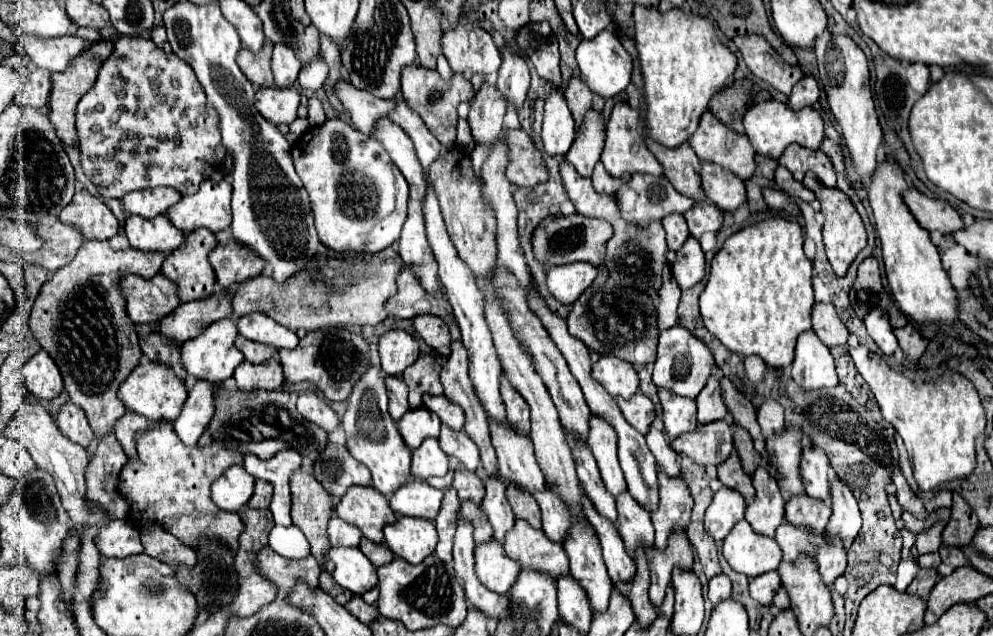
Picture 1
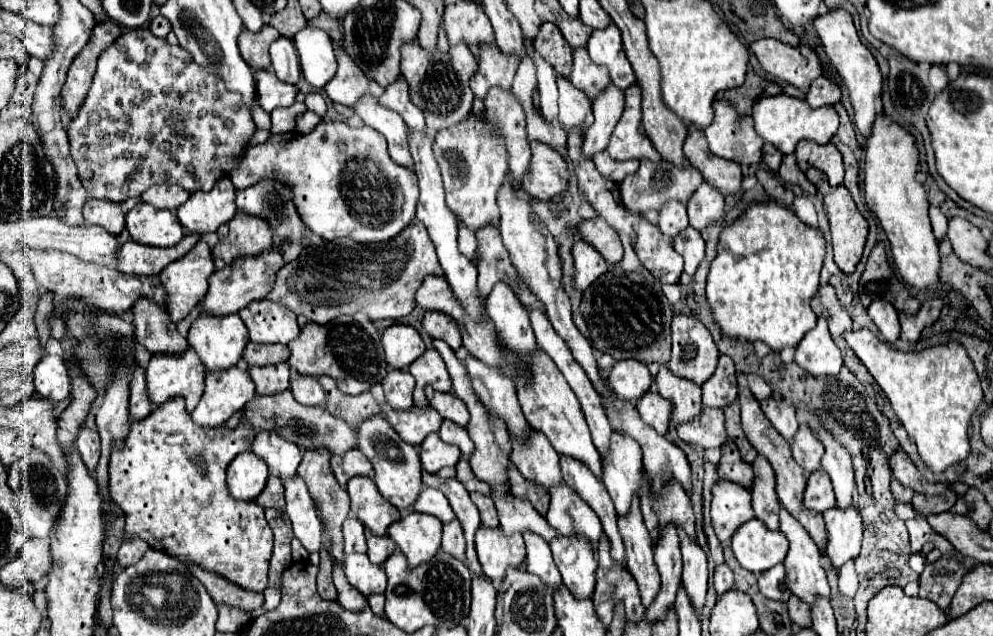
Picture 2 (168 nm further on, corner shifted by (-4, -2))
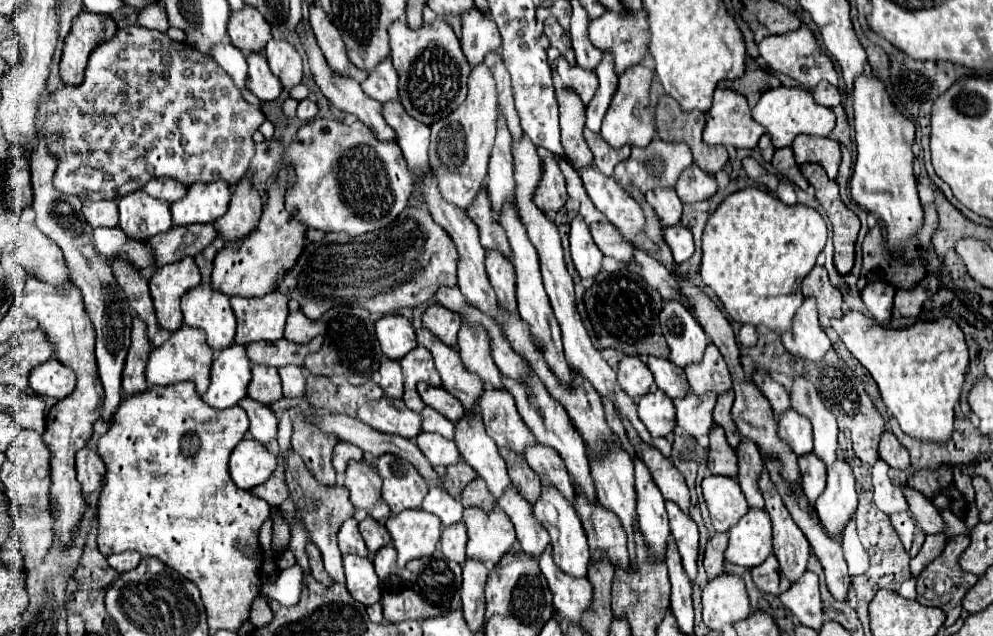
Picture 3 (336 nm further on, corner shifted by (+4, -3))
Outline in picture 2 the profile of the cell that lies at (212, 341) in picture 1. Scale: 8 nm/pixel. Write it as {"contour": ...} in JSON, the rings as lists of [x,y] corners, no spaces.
{"contour":[[[202,315],[202,319],[196,319],[190,327],[188,333],[188,343],[190,347],[198,353],[202,365],[206,371],[224,371],[240,363],[242,353],[248,345],[248,331],[246,325],[238,315],[228,315],[228,317],[214,317],[214,315]]]}

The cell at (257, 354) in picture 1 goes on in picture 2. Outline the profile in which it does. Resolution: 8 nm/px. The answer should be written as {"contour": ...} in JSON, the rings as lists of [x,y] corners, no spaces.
{"contour":[[[248,343],[244,351],[244,361],[248,365],[274,365],[288,359],[288,347],[286,345],[260,345],[260,343]]]}

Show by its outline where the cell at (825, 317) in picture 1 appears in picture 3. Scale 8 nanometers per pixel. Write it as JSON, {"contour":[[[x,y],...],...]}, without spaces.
{"contour":[[[814,266],[810,276],[802,280],[802,292],[804,296],[814,296],[818,300],[818,314],[820,324],[826,328],[832,318],[842,316],[842,294],[836,286],[830,284],[828,272],[824,266]]]}

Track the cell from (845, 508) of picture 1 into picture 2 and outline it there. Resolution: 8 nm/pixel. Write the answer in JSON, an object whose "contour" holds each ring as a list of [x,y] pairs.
{"contour":[[[828,431],[822,433],[822,443],[826,447],[826,453],[822,457],[822,469],[832,479],[838,509],[848,509],[850,505],[854,505],[854,489],[856,489],[850,455],[836,439],[832,439]]]}

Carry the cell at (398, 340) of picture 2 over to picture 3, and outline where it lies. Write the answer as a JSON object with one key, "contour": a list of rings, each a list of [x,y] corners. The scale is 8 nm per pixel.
{"contour":[[[386,314],[376,322],[376,336],[382,352],[392,360],[402,360],[418,346],[414,326],[402,314]]]}

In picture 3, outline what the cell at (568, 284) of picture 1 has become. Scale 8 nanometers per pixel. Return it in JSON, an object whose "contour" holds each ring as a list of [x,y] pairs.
{"contour":[[[580,214],[572,220],[570,252],[572,252],[574,266],[582,278],[592,278],[600,272],[604,254],[598,252],[598,246],[594,244],[594,240],[590,236],[590,228]]]}

